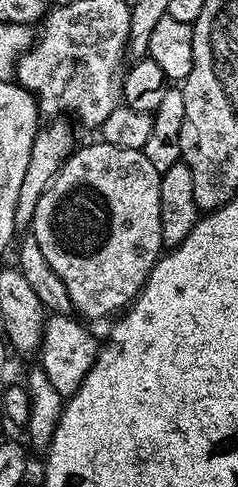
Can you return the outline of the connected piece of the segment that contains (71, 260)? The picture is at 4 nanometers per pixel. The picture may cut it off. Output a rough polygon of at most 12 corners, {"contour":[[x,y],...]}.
{"contour":[[74,148],[31,222],[82,318],[163,253],[142,150]]}

